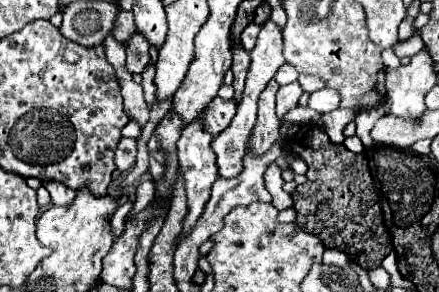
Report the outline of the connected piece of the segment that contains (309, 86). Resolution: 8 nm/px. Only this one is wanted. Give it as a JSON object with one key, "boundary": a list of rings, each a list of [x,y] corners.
{"boundary":[[[301,74],[299,76],[299,84],[303,86],[303,90],[305,92],[317,92],[317,90],[321,90],[321,88],[325,88],[327,84],[325,84],[325,80],[321,80],[319,76],[305,76],[305,74]]]}

